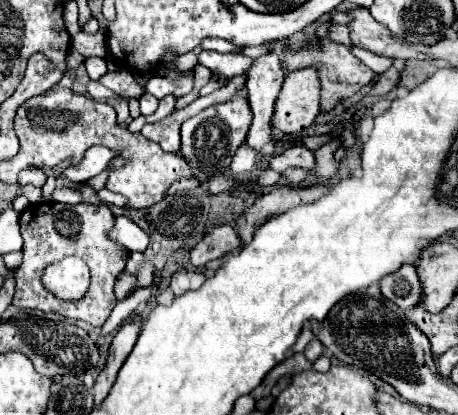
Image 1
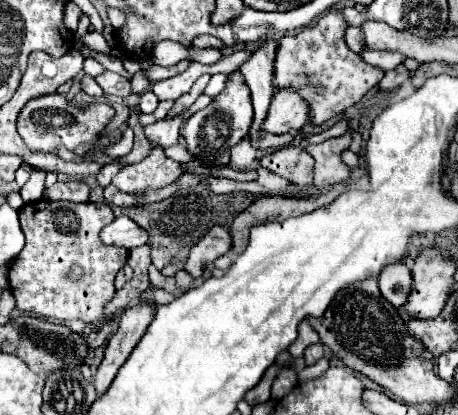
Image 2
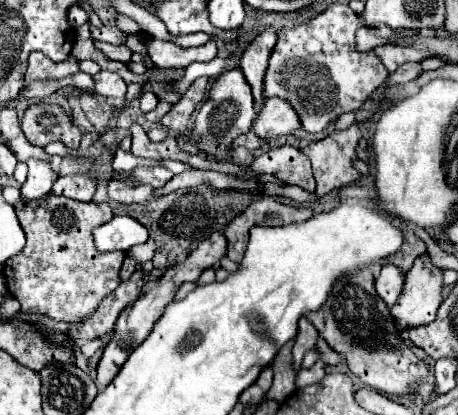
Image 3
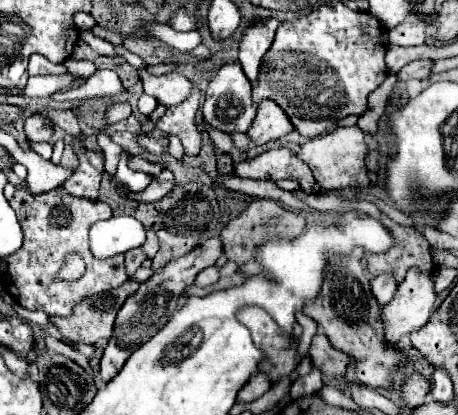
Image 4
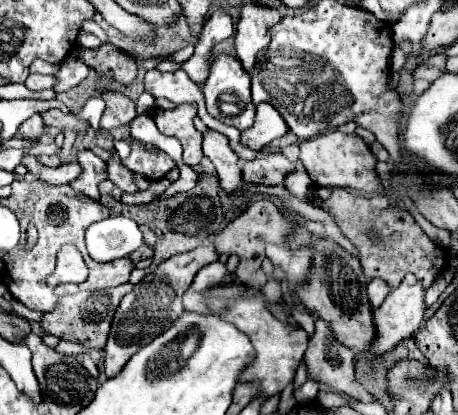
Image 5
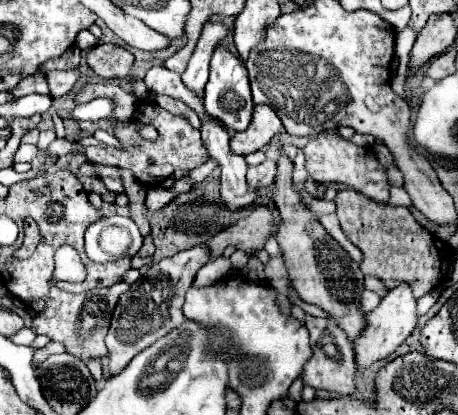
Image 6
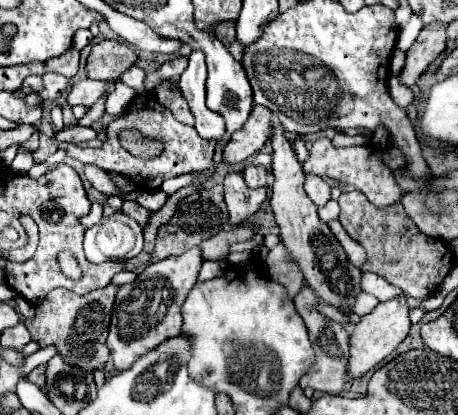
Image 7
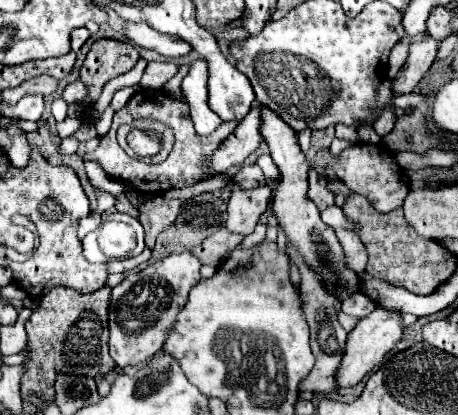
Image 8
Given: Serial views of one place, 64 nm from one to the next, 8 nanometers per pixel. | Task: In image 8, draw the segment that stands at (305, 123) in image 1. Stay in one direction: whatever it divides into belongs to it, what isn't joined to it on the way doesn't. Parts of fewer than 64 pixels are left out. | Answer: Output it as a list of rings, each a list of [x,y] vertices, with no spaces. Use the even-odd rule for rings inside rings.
[[[254,104],[248,116],[236,126],[236,130],[220,144],[216,152],[208,156],[206,166],[216,174],[226,172],[230,166],[242,164],[260,142],[260,106]]]

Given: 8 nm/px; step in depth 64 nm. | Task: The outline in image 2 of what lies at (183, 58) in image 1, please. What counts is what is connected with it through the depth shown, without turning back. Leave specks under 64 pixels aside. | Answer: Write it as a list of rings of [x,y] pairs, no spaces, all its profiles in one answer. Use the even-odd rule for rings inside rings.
[[[182,60],[178,64],[171,67],[161,67],[152,64],[150,68],[146,71],[146,77],[151,82],[168,79],[184,72],[184,70],[188,68],[190,63],[191,62],[188,60]]]

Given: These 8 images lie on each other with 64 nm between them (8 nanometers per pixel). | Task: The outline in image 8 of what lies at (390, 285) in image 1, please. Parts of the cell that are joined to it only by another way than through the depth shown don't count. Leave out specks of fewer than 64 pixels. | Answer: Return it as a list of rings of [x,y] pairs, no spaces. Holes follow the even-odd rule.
[[[356,292],[354,296],[350,296],[350,298],[346,298],[346,300],[342,302],[344,314],[356,316],[356,318],[368,316],[374,308],[376,308],[376,302],[374,302],[370,296],[366,296],[364,292]]]

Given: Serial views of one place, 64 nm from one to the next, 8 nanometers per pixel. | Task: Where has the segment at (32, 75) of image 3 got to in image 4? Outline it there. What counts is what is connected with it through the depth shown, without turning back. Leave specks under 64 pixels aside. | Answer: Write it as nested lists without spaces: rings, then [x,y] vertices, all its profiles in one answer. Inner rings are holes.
[[[30,56],[28,74],[64,74],[64,64],[52,64],[44,56]]]

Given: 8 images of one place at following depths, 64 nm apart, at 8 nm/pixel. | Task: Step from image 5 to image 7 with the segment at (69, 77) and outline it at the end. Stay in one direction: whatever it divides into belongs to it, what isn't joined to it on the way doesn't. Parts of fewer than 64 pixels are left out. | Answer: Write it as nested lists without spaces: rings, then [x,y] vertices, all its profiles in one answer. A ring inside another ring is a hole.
[[[50,72],[42,76],[42,86],[44,88],[38,92],[38,96],[42,96],[44,100],[56,100],[66,92],[66,88],[70,86],[70,80],[66,76],[56,76]]]

